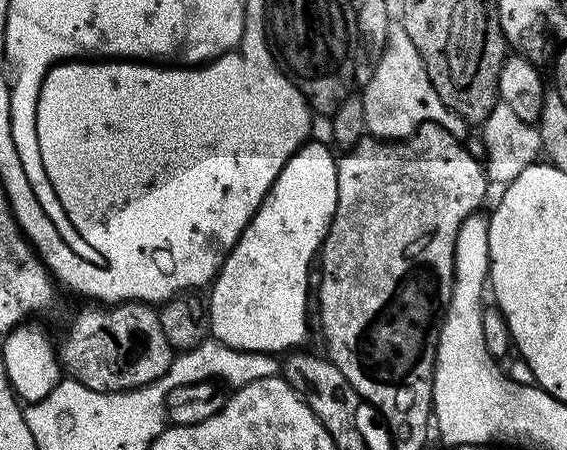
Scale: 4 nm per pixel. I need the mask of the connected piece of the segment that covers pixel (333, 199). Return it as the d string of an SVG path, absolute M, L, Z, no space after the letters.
M312 141L293 153L279 171L257 214L211 282L209 332L212 340L227 347L281 355L305 345L309 309L311 313L309 264L318 256L337 206L338 158L328 144Z

